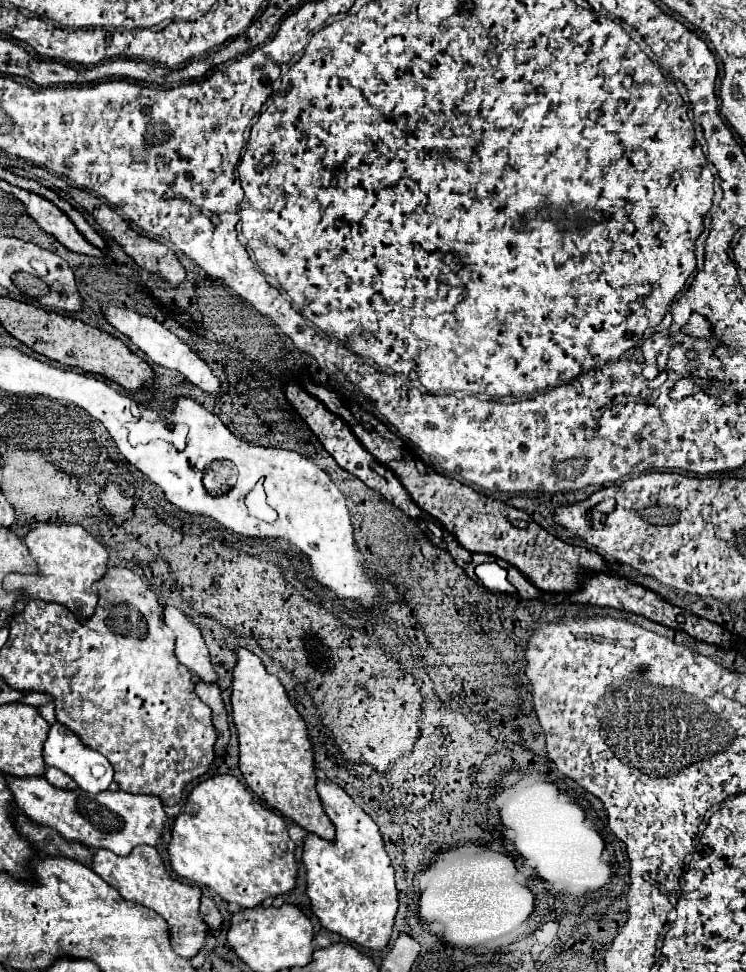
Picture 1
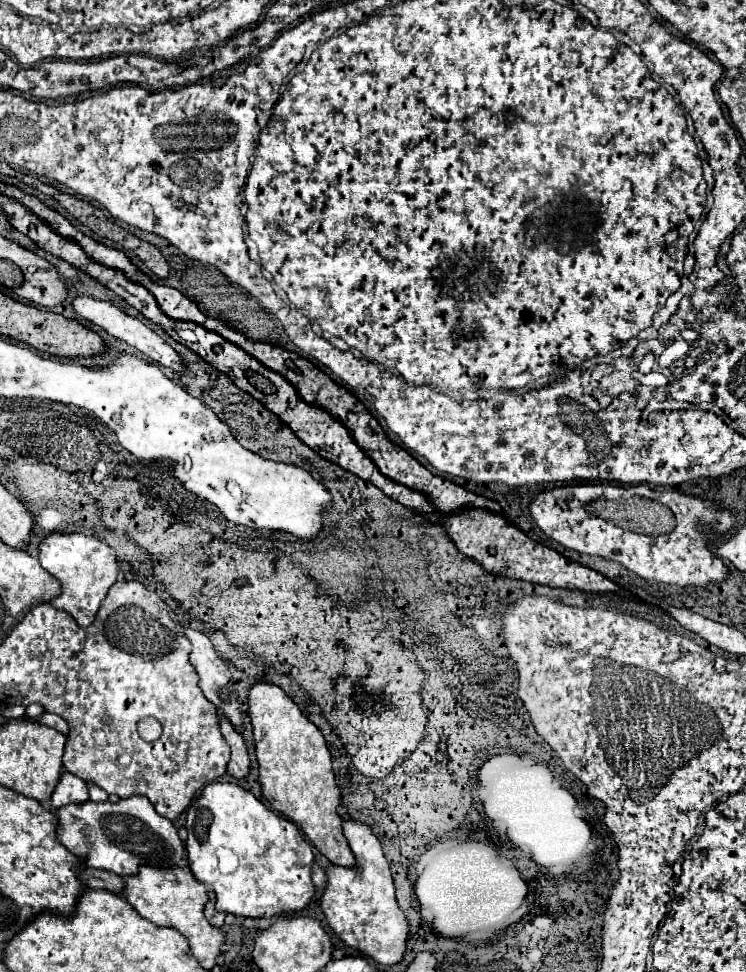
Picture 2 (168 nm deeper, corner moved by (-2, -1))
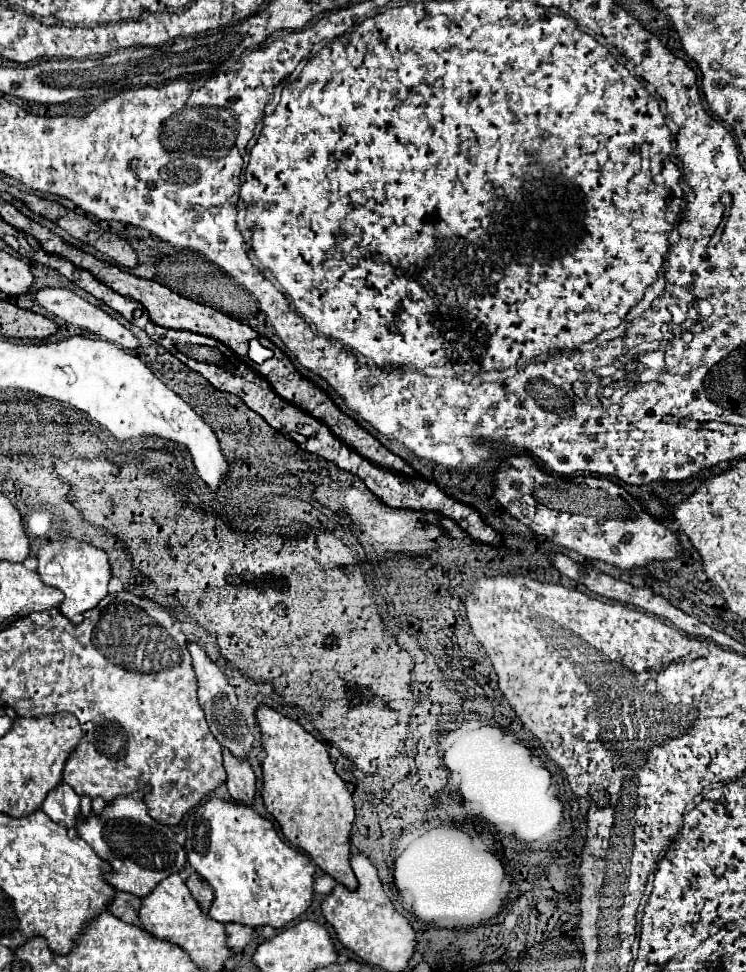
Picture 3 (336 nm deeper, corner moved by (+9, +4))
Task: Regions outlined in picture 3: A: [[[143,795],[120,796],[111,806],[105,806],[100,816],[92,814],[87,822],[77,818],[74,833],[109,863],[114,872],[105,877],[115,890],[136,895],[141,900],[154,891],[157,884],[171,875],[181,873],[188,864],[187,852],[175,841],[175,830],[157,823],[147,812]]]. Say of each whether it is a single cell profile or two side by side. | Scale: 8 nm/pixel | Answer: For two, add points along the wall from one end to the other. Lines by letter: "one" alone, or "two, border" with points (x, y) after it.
A: one

